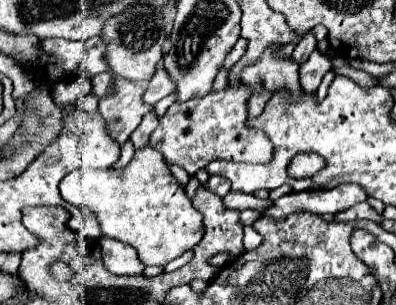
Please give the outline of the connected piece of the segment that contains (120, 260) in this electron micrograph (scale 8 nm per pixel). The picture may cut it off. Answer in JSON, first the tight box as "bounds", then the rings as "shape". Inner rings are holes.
{"bounds":[98,235,144,275],"shape":[[[104,235],[98,241],[102,247],[104,265],[114,275],[140,275],[144,271],[144,263],[138,259],[138,253],[132,245]]]}

